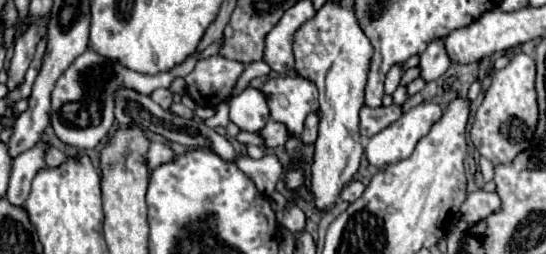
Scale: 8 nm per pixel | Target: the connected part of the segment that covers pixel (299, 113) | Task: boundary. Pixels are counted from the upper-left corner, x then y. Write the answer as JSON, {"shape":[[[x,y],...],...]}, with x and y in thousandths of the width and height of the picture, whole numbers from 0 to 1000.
{"shape":[[[551,299],[496,307],[482,346],[496,465],[518,480],[540,535],[555,520],[555,480],[566,441],[584,441],[581,346]]]}

